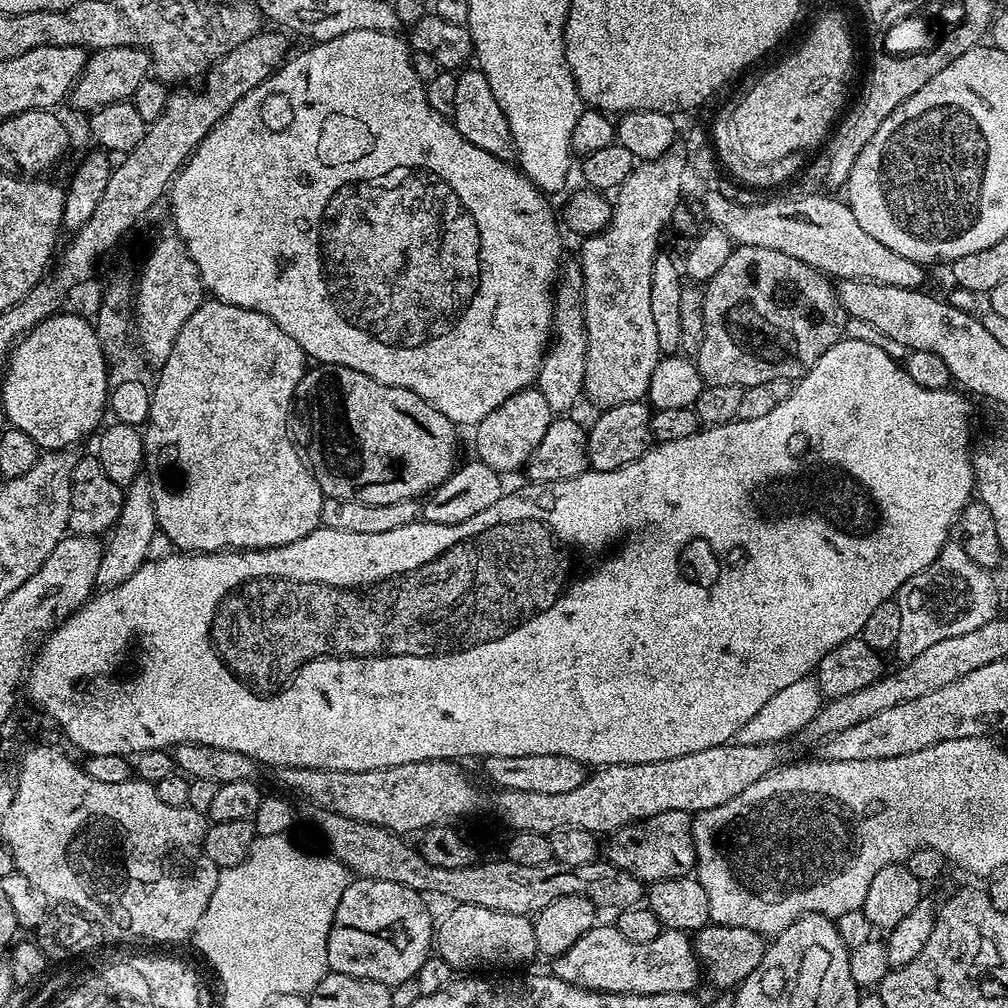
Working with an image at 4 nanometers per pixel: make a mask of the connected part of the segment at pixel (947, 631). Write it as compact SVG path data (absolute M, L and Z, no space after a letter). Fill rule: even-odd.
M955 542L942 546L938 558L899 588L896 601L901 611L901 629L893 651L899 661L913 660L927 647L945 638L976 630L997 617L998 590L987 569L970 561Z

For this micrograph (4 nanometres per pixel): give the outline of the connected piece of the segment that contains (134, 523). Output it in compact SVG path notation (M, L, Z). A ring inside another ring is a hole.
M144 474L136 476L134 482L127 485L122 502L122 514L118 518L116 527L111 529L107 537L102 562L98 562L96 582L101 589L118 587L122 582L126 582L126 578L130 578L130 574L139 570L145 560L149 559L151 552L148 551L152 548L152 539L158 536L152 489L149 477Z

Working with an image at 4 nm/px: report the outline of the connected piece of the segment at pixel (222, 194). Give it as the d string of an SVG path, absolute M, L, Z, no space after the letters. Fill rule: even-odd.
M354 30L350 34L342 34L333 40L321 40L308 46L312 48L298 53L296 57L293 55L279 71L269 76L267 80L263 80L258 86L254 86L254 90L250 90L250 94L246 94L240 99L225 114L224 119L219 120L210 129L206 138L202 138L200 145L188 157L183 168L176 173L176 178L170 185L172 220L176 223L174 232L188 247L190 258L198 266L200 277L204 279L205 289L215 299L266 314L283 332L290 334L290 338L294 338L294 342L298 342L298 346L302 346L305 357L312 359L313 356L313 361L346 366L350 370L358 370L383 384L393 384L410 390L414 394L418 394L418 398L430 402L430 406L442 410L442 414L446 414L446 418L450 418L453 424L475 426L482 418L486 418L486 414L490 414L490 410L494 410L494 406L502 406L502 402L506 402L506 398L510 398L510 394L518 394L523 388L533 387L535 378L540 372L540 363L544 361L544 354L550 343L550 333L553 331L554 289L557 287L558 277L562 272L562 267L560 268L560 259L564 256L564 236L560 233L562 224L557 213L555 216L551 206L548 205L549 197L541 192L520 171L519 167L513 166L509 161L499 160L494 154L486 154L486 150L478 150L478 146L474 146L474 142L466 142L466 138L462 138L462 134L458 134L456 125L452 123L451 119L438 114L438 110L434 110L430 106L424 89L425 81L420 80L418 74L414 74L409 45L401 37L400 41L398 37L399 35L391 32Z

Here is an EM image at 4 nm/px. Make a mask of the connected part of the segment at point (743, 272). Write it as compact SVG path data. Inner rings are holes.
M737 244L722 270L707 280L703 289L706 334L702 346L694 353L694 363L705 385L745 389L768 385L774 382L774 378L790 378L798 382L816 365L818 358L830 350L830 346L845 339L844 327L850 317L838 298L836 284L806 262L782 254L782 250Z

